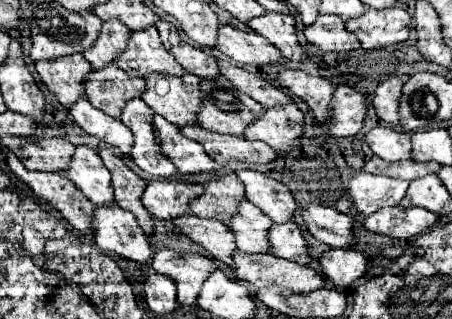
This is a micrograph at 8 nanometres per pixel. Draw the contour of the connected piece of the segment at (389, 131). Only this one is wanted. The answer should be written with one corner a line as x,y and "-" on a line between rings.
375,127
365,137
373,153
385,161
411,159
411,139
405,131
395,131
393,127

